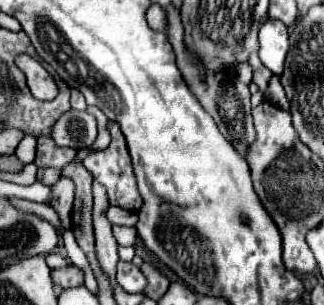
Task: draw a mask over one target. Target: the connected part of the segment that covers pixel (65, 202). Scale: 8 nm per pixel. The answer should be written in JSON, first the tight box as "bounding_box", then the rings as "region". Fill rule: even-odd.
{"bounding_box":[50,177,74,227],"region":[[[60,177],[54,185],[52,185],[52,193],[54,193],[54,201],[50,203],[62,219],[64,227],[70,227],[70,213],[72,213],[72,201],[74,201],[74,183],[68,177]]]}

